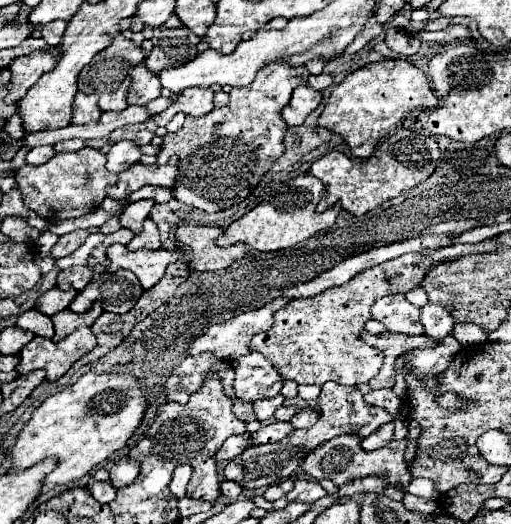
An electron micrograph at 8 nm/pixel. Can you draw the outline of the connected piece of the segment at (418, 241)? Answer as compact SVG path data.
M420 235L420 237L412 237L412 239L408 239L408 241L390 243L390 245L378 247L378 249L370 249L370 251L366 251L366 253L360 253L360 255L354 255L354 257L350 257L350 259L344 259L344 261L340 261L340 263L338 263L338 265L334 265L330 271L324 271L324 273L320 273L318 277L314 277L314 279L310 279L310 281L306 281L306 283L298 283L298 285L292 285L290 289L286 289L284 297L286 297L286 299L314 297L314 295L318 295L318 293L322 293L322 291L326 291L326 289L330 289L330 287L338 287L338 285L344 285L346 281L350 281L350 279L352 279L352 277L356 277L358 273L366 271L368 267L374 267L374 265L380 265L380 263L384 263L384 261L396 259L396 257L400 257L400 255L404 255L404 253L410 253L410 251L420 251L420 249L424 249L424 247L438 247L438 245L448 245L452 239L454 239L454 235Z

